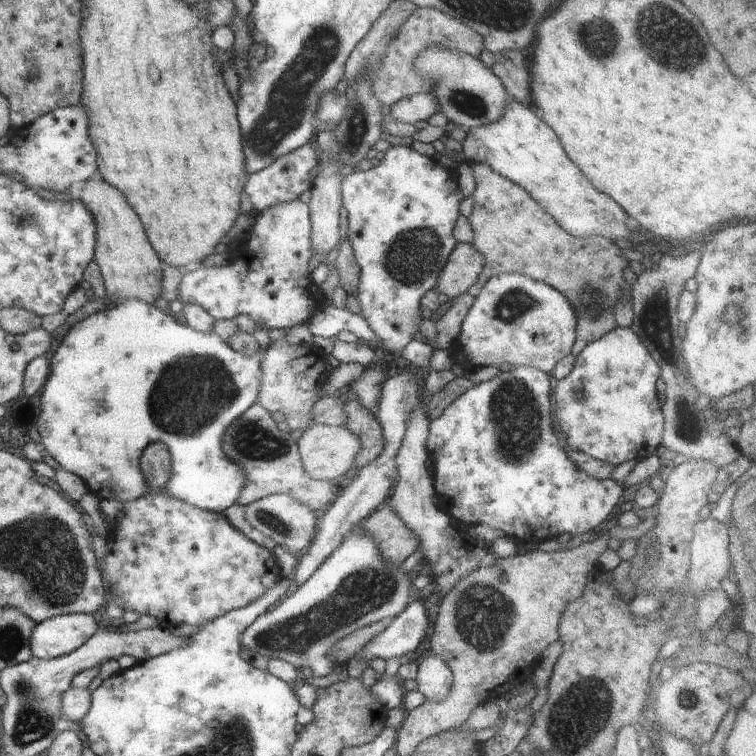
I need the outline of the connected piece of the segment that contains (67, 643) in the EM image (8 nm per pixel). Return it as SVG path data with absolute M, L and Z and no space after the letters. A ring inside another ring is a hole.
M58 615L34 626L29 647L33 656L39 659L61 657L82 646L99 628L92 615Z

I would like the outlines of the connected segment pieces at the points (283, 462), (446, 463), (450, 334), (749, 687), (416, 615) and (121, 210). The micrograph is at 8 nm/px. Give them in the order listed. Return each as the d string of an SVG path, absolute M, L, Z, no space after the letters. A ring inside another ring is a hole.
M258 401L224 431L222 448L226 456L242 468L246 476L245 485L236 503L245 506L262 497L282 493L315 511L330 504L338 496L338 482L319 481L306 474L297 445L299 436L297 431L287 430Z
M518 365L514 371L502 371L496 378L488 382L478 383L474 388L467 390L462 396L454 400L438 418L429 422L429 435L425 445L428 456L432 460L434 492L440 499L441 509L454 518L456 522L462 525L484 524L484 526L496 528L504 536L514 539L514 542L536 547L541 540L557 538L565 532L575 535L597 530L597 526L606 519L612 508L622 502L622 499L628 494L624 486L618 484L614 479L592 478L589 474L578 470L578 467L568 458L564 449L560 447L556 435L554 435L553 422L550 419L552 416L552 404L550 404L552 390L548 373L531 366Z
M466 291L464 294L451 299L452 304L446 313L435 322L435 339L433 348L450 351L452 344L457 340L461 324L466 314L474 304L475 298Z
M710 662L688 664L679 674L662 682L654 696L655 727L661 732L670 732L678 738L690 740L699 749L717 733L718 726L730 709L742 710L741 706L754 694L754 689L755 686L747 682L742 674L729 668Z
M417 593L410 604L395 616L388 626L364 645L354 656L362 662L374 658L407 657L414 653L424 636L428 634L428 616L424 609L425 593Z
M101 178L87 181L77 199L86 205L95 220L96 246L93 260L100 267L104 279L104 288L100 294L108 294L111 304L119 303L124 298L135 298L147 303L154 303L161 294L161 276L163 275L164 263L152 248L139 216L131 209L126 197L115 186Z

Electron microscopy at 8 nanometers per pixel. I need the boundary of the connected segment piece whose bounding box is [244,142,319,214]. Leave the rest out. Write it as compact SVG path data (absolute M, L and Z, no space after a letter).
M306 143L304 146L278 157L270 166L259 170L257 173L247 175L247 183L244 187L244 196L250 198L254 213L261 213L269 206L293 201L306 190L310 190L312 178L310 170L314 170L319 164L319 153L315 144Z

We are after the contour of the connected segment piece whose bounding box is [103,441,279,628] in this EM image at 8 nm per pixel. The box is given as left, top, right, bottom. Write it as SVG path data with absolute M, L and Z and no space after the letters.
M156 441L146 446L138 460L147 480L146 496L122 503L124 516L110 524L105 538L104 584L112 599L124 610L134 610L139 615L151 614L163 628L176 625L200 628L228 611L253 603L275 587L279 572L273 551L248 539L230 524L224 513L204 510L165 494L163 488L171 477L171 456L166 445Z

